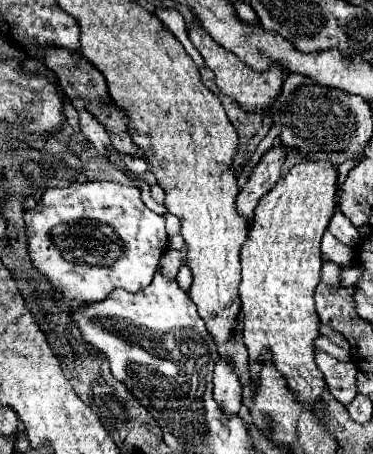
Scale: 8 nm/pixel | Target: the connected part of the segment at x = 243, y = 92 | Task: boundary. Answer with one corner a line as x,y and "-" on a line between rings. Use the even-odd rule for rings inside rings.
195,19
193,25
189,27
189,39
197,47
197,51
201,53
201,57
205,59
205,65
215,73
217,87
223,93
227,93
229,97
233,97
243,109
247,109
247,111
263,111
263,109
267,109
275,101
275,97
281,91
281,83
285,79
285,73
283,73
281,67
269,65
269,69
265,69
265,71
253,71
235,53
227,51
223,45
219,45
217,41
213,41
213,37
201,27
199,19

